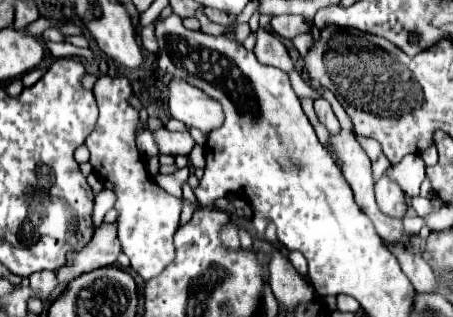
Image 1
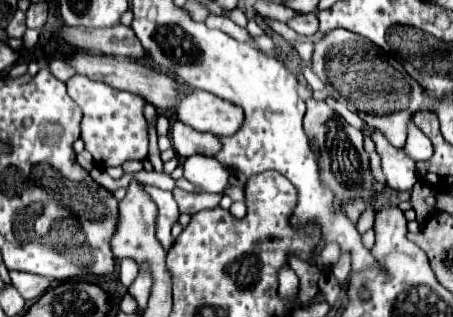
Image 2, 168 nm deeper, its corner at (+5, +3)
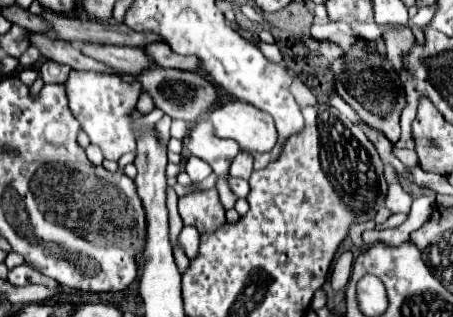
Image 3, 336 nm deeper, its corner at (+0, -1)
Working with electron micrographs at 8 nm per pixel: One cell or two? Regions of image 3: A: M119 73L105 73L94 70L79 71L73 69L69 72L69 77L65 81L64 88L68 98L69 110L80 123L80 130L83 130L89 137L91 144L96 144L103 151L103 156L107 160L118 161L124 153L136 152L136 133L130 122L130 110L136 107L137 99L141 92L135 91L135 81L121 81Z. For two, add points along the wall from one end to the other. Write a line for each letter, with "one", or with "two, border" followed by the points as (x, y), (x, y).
A: one

